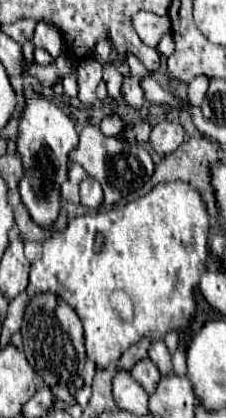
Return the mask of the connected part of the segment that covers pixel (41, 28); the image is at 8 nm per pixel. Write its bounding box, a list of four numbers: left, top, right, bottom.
[33,21,65,57]

